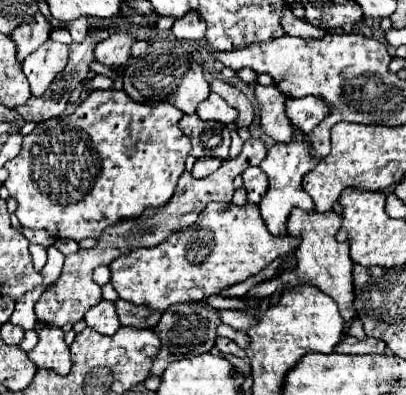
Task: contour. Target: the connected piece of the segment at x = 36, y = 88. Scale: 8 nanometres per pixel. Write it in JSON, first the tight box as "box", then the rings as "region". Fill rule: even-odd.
{"box":[23,41,69,95],"region":[[[45,41],[35,53],[31,53],[23,61],[23,73],[29,79],[31,95],[43,95],[43,91],[49,87],[55,75],[65,69],[67,57],[69,45]]]}

